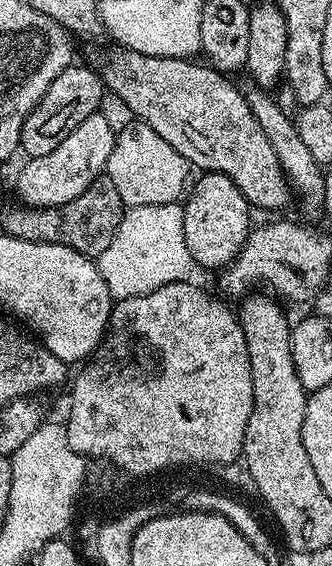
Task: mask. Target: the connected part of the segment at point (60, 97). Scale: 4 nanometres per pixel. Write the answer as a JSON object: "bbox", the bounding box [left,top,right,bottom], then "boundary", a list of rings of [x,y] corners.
{"bbox":[19,66,105,157],"boundary":[[[72,66],[57,74],[49,90],[45,90],[41,102],[37,102],[29,118],[25,118],[19,139],[22,151],[24,153],[27,151],[28,157],[49,154],[49,150],[53,150],[68,134],[77,130],[77,126],[81,126],[81,122],[85,122],[89,114],[100,111],[99,103],[102,102],[103,96],[105,97],[103,80],[94,67]]]}

